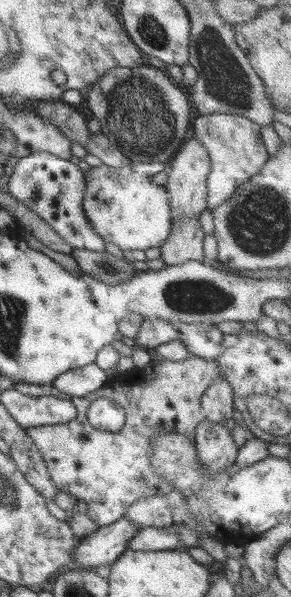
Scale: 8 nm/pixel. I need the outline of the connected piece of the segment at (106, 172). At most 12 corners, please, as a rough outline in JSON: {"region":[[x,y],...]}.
{"region":[[160,162],[84,172],[83,212],[105,242],[145,251],[173,226]]}

